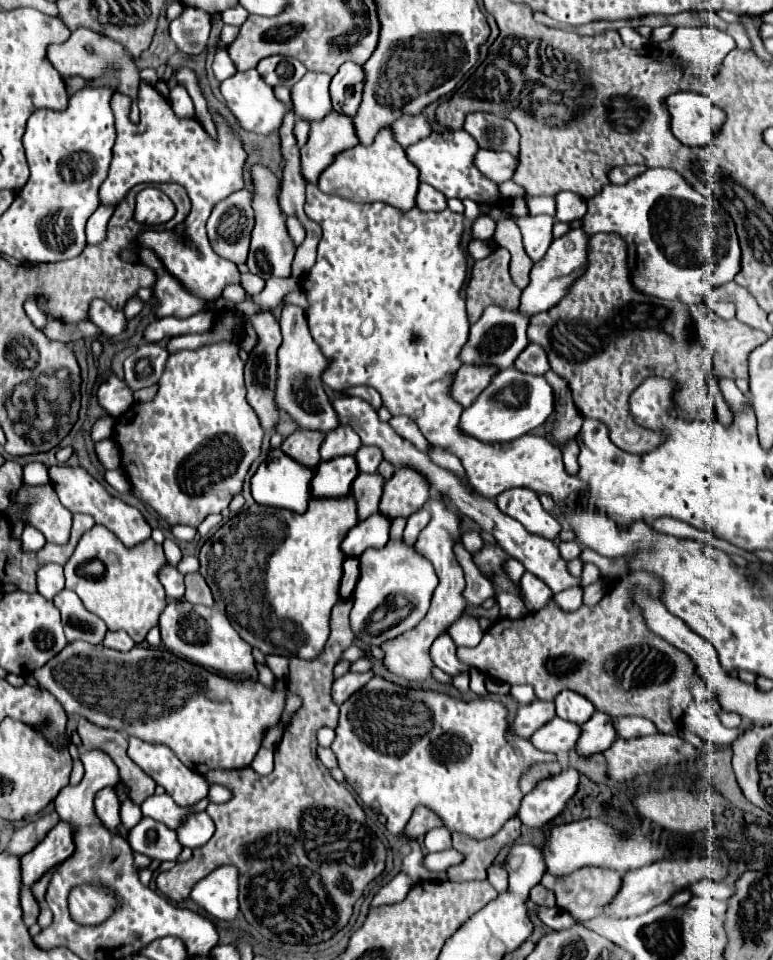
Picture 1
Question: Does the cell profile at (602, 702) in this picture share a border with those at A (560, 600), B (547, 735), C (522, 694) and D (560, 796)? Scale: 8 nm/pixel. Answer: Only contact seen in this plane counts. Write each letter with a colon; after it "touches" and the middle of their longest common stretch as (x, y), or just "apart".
A: touches (564, 609)
B: apart
C: touches (526, 684)
D: apart

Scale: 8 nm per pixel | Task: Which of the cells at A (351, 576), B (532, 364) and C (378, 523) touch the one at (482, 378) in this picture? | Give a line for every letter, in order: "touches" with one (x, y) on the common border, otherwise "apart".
A: apart
B: apart
C: apart

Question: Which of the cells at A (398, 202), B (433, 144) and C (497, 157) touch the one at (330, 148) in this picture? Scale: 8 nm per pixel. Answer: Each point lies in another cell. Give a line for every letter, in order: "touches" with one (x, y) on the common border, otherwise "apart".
A: touches (333, 160)
B: apart
C: apart

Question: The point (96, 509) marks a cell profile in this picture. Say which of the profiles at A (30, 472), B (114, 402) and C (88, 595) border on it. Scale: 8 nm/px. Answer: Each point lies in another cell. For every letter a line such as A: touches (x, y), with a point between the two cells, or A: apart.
A: touches (48, 475)
B: apart
C: touches (119, 538)

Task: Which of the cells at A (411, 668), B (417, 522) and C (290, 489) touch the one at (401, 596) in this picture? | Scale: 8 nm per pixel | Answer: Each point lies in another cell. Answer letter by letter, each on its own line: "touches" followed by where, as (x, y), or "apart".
A: touches (430, 599)
B: touches (406, 543)
C: apart

